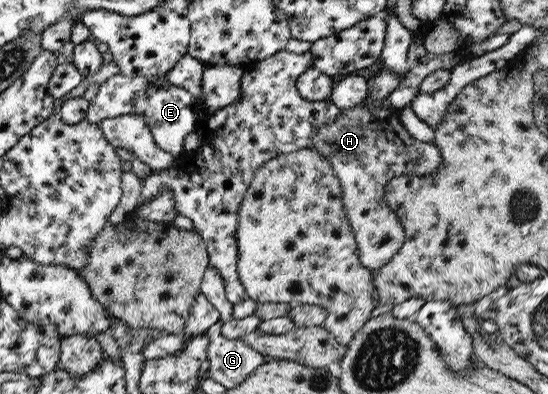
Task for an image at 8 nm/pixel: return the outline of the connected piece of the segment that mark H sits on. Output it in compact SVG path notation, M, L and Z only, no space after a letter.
M380 72L368 87L364 101L343 110L343 115L335 121L320 125L306 147L320 153L340 181L341 201L356 241L359 263L370 270L383 267L407 239L384 198L386 183L401 174L422 176L441 167L440 150L433 140L423 143L409 137L398 120L397 108L384 105L386 95L399 81L394 73Z

